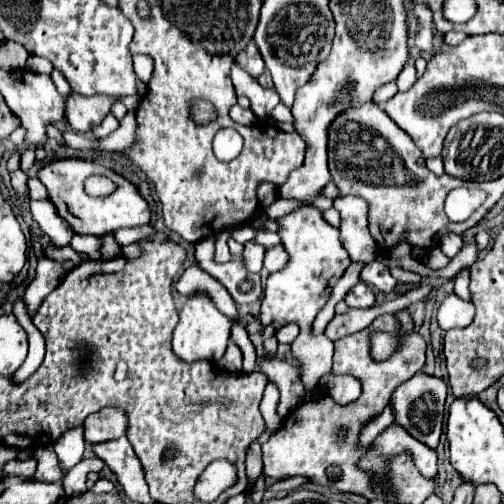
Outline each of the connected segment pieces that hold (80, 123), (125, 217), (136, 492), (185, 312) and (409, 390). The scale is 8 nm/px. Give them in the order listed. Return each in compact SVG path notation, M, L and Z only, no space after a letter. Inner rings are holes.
M69 93L65 99L65 119L71 125L73 131L77 133L87 133L95 125L103 121L103 117L111 111L115 101L121 101L127 109L137 109L139 107L139 97L109 97L109 95L79 95L79 93Z
M57 159L57 161L51 161L47 167L39 169L37 175L39 175L39 181L47 187L49 201L55 205L59 217L67 221L73 233L77 235L109 235L109 233L115 233L117 229L147 225L151 221L149 203L141 197L137 185L133 185L129 179L125 179L123 175L115 173L113 169L101 163L95 163L89 159ZM97 173L107 175L119 183L119 189L111 197L95 199L85 193L83 181L89 175L97 175Z
M119 437L115 441L93 445L93 451L115 473L119 485L123 487L125 495L131 501L153 503L153 499L149 495L149 487L143 479L142 465L127 437Z
M195 293L189 297L189 301L183 305L179 313L179 325L173 335L173 351L179 355L179 359L187 363L195 359L211 359L215 363L223 357L229 335L231 335L231 321L215 307L211 297L207 297L205 293Z
M415 373L409 381L401 383L389 401L389 407L393 409L395 423L399 423L411 437L417 441L425 443L427 447L435 449L439 445L441 437L441 427L443 427L443 405L445 405L445 395L447 395L447 385L443 379L425 375L425 373Z

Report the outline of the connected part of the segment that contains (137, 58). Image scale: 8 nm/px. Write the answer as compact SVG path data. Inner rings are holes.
M133 55L133 69L143 83L147 83L153 77L153 59L149 55Z

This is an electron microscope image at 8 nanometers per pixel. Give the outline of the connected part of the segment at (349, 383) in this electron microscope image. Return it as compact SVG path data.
M329 371L319 379L319 387L329 393L337 405L349 405L361 395L361 383L353 375L333 375Z

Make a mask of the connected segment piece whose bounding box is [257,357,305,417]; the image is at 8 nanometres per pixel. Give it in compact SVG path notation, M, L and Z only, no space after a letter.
M261 359L257 363L259 370L269 377L271 383L277 385L279 393L281 393L281 401L279 401L279 417L287 417L295 407L301 405L303 399L303 383L301 383L301 371L297 365L289 365L285 361L279 359Z

